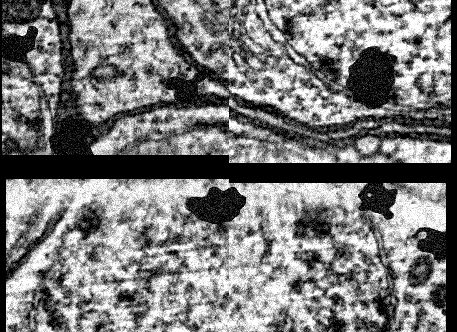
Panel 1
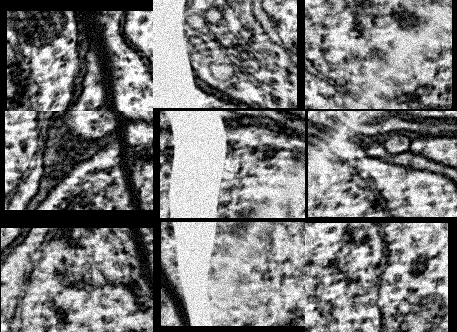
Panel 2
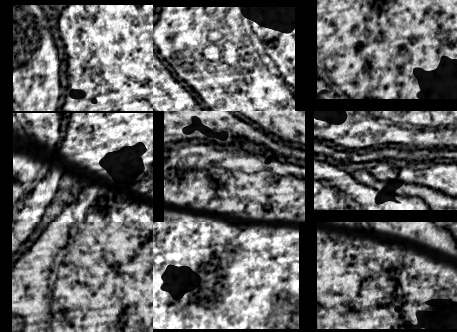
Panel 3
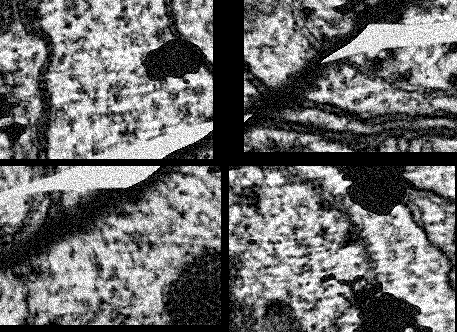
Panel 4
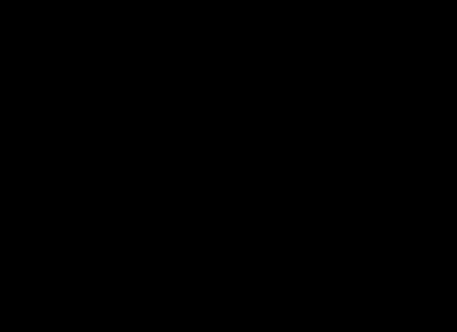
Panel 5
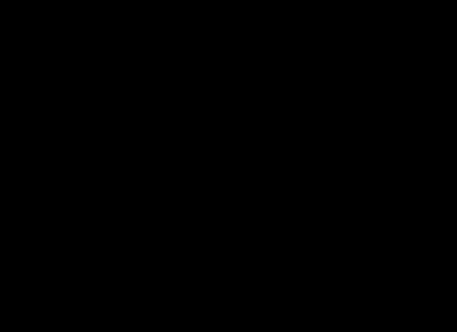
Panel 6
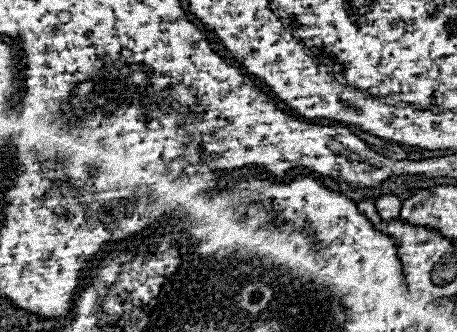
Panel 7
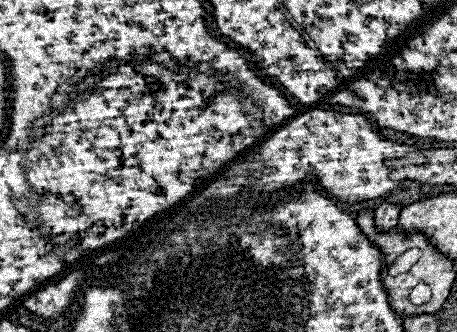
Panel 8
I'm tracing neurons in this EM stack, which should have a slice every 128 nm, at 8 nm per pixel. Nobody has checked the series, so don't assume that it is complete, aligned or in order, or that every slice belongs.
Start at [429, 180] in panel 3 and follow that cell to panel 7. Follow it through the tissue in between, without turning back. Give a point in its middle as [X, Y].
[456, 213]

